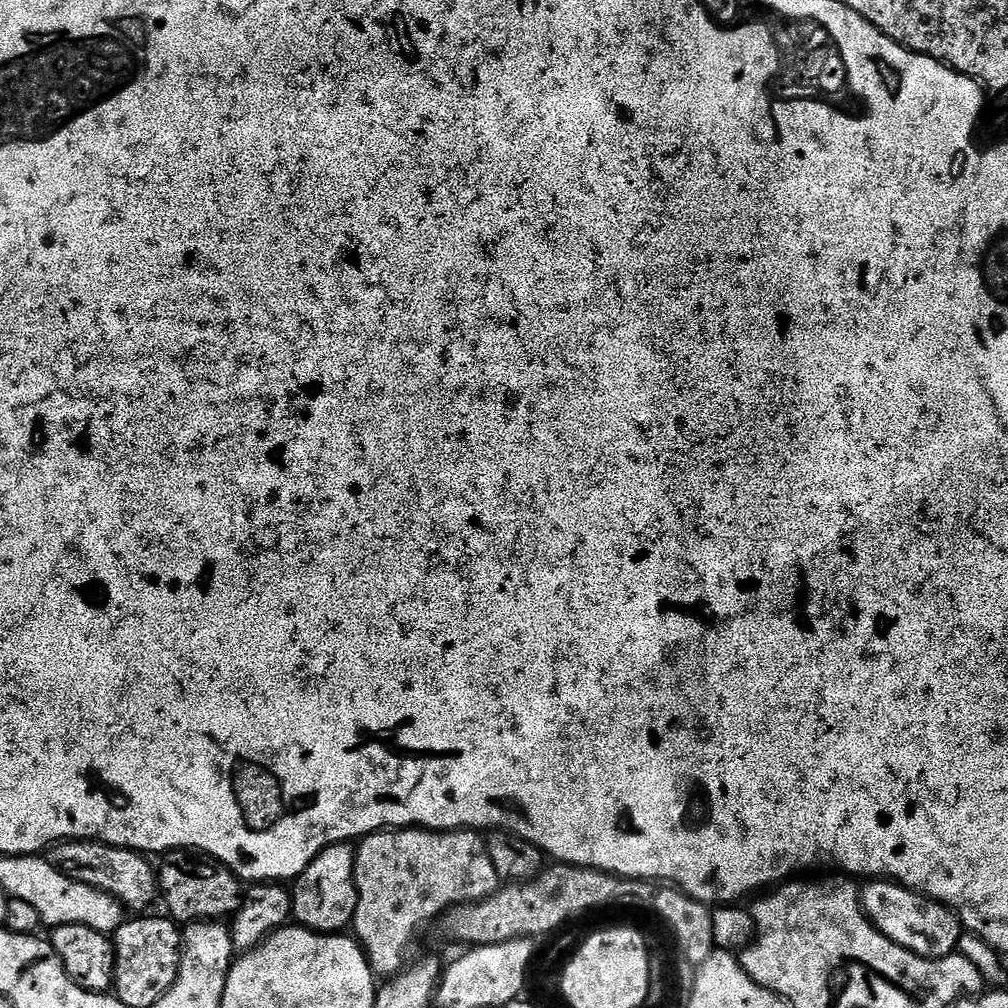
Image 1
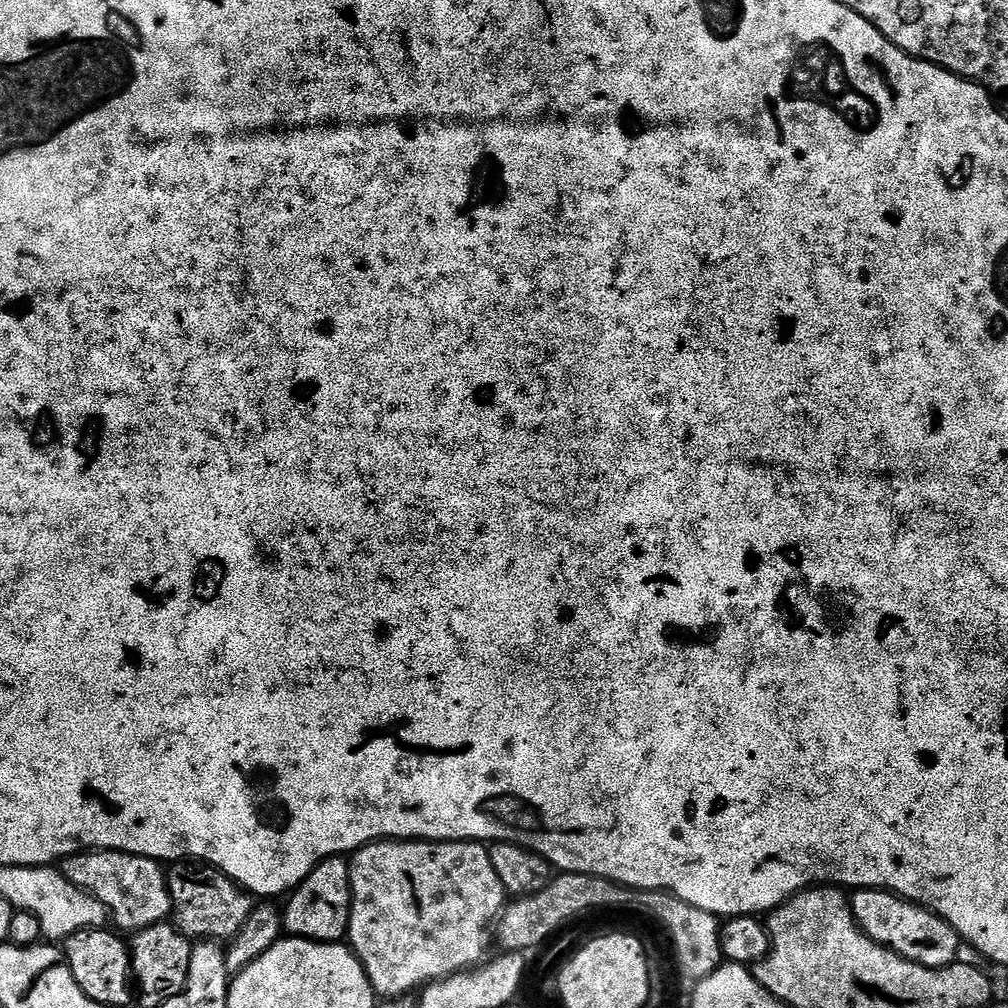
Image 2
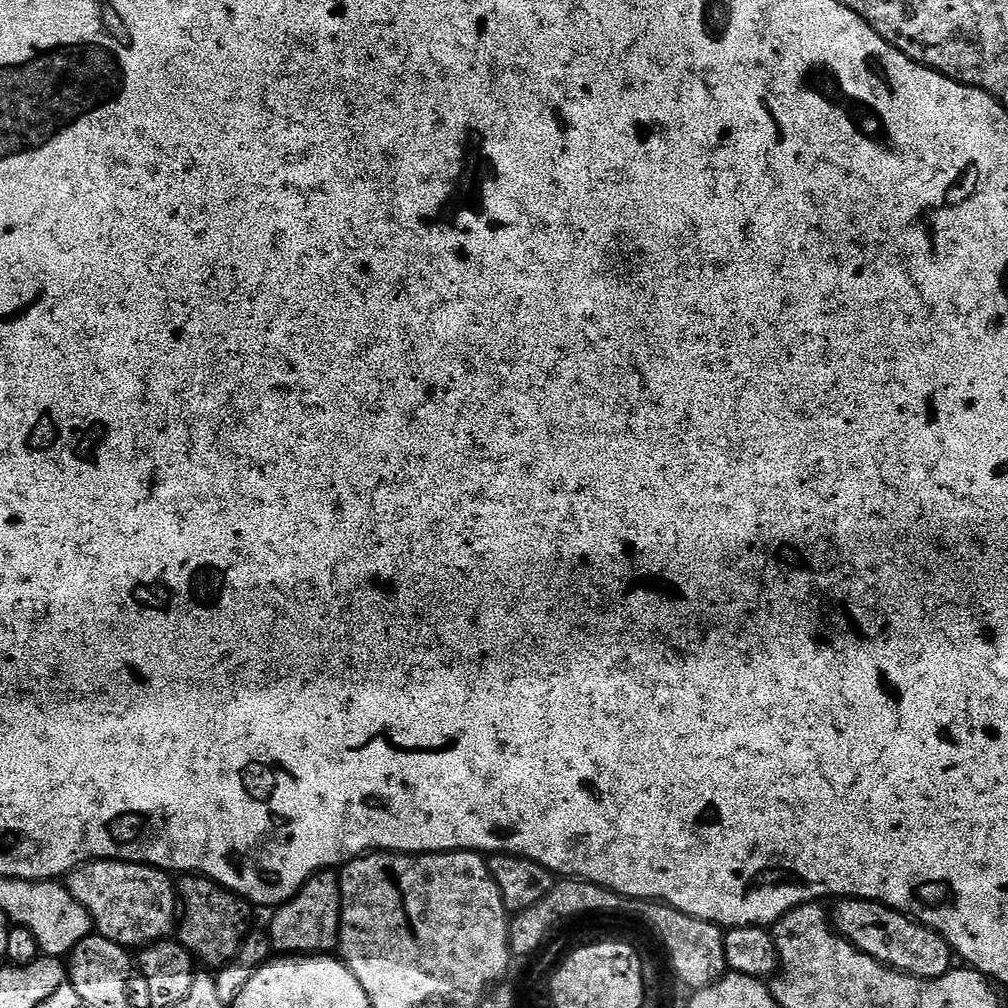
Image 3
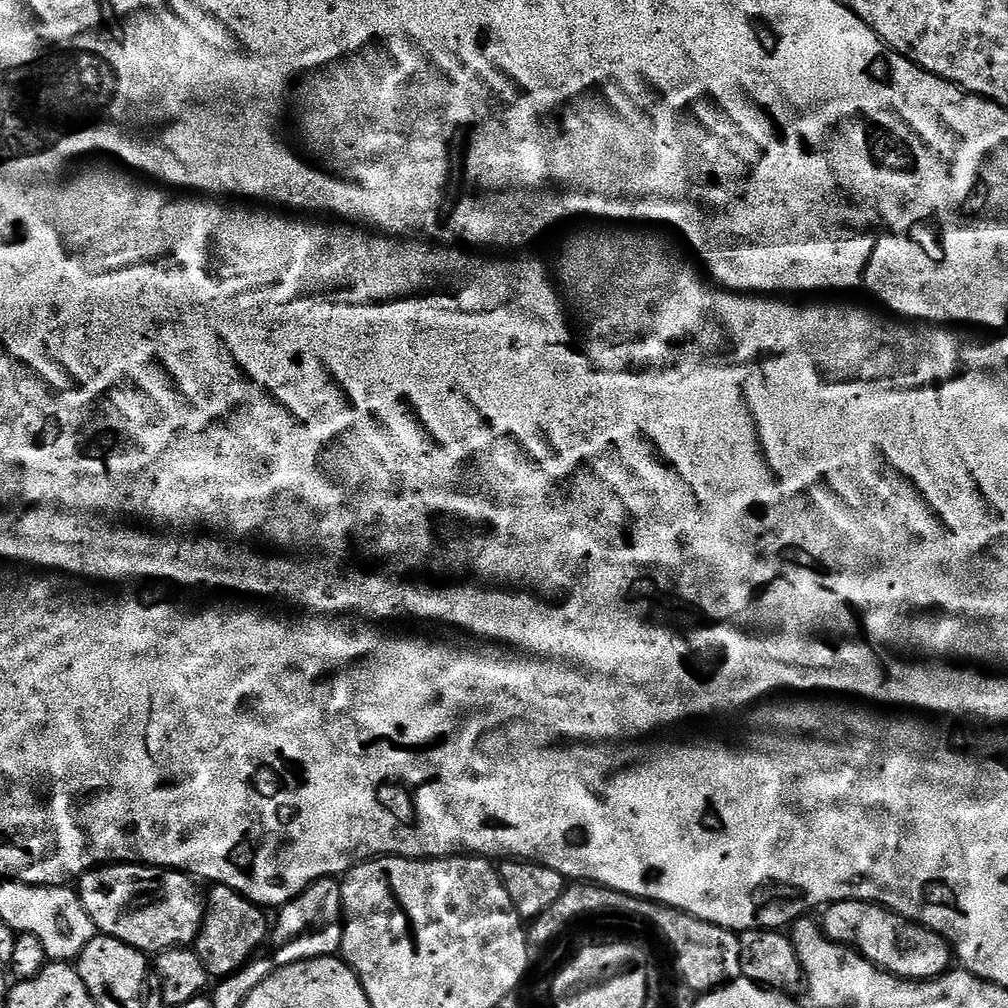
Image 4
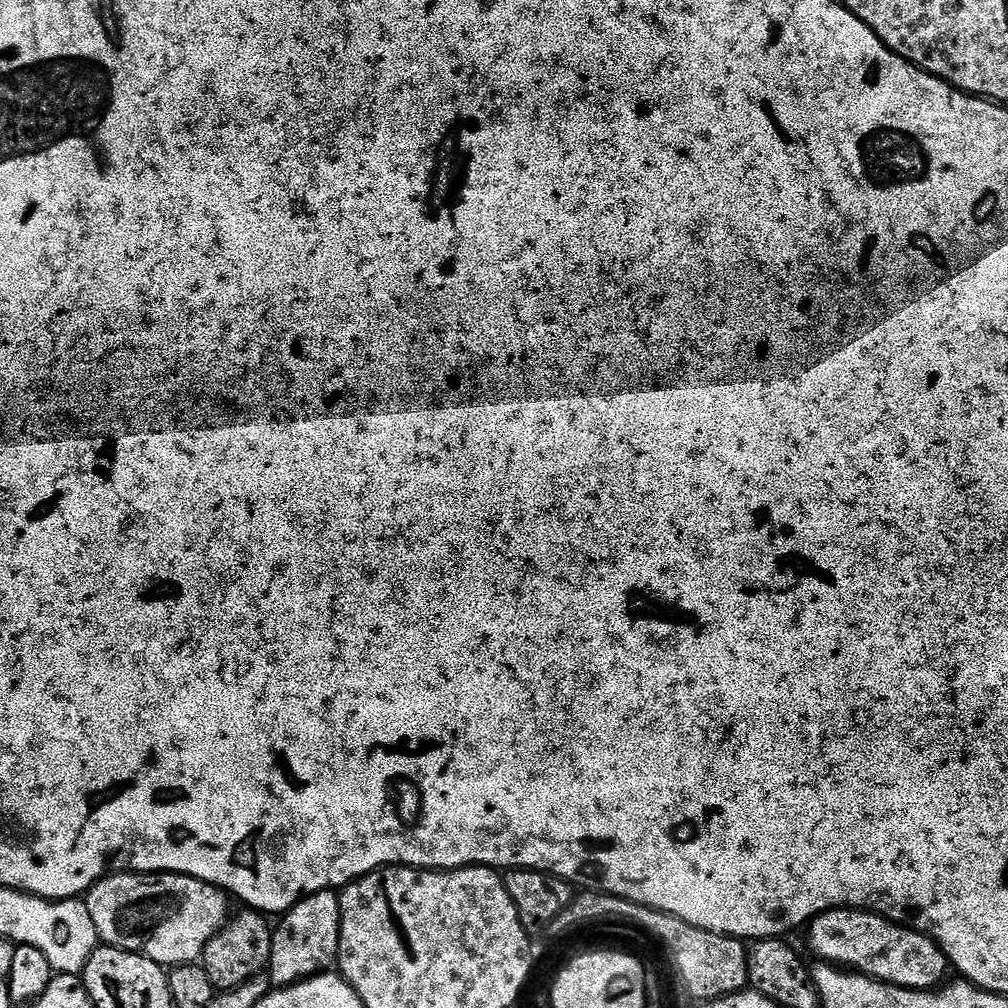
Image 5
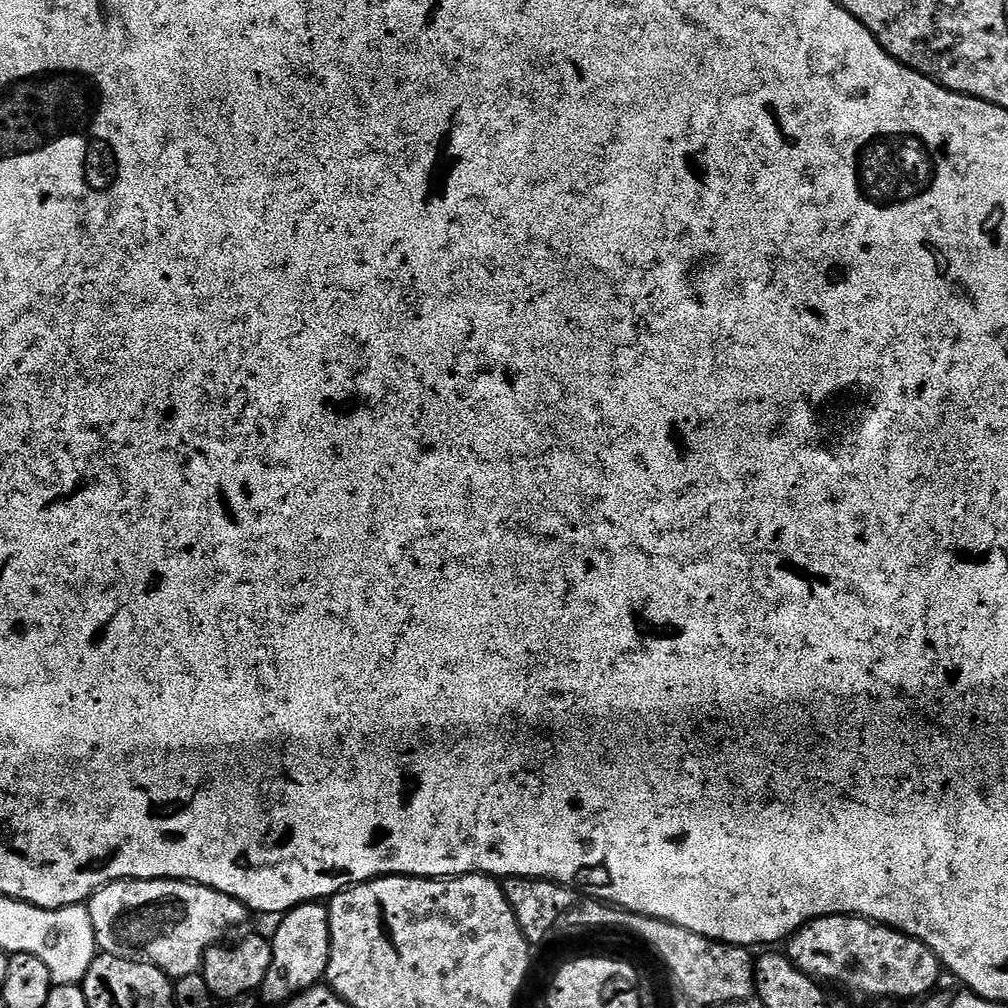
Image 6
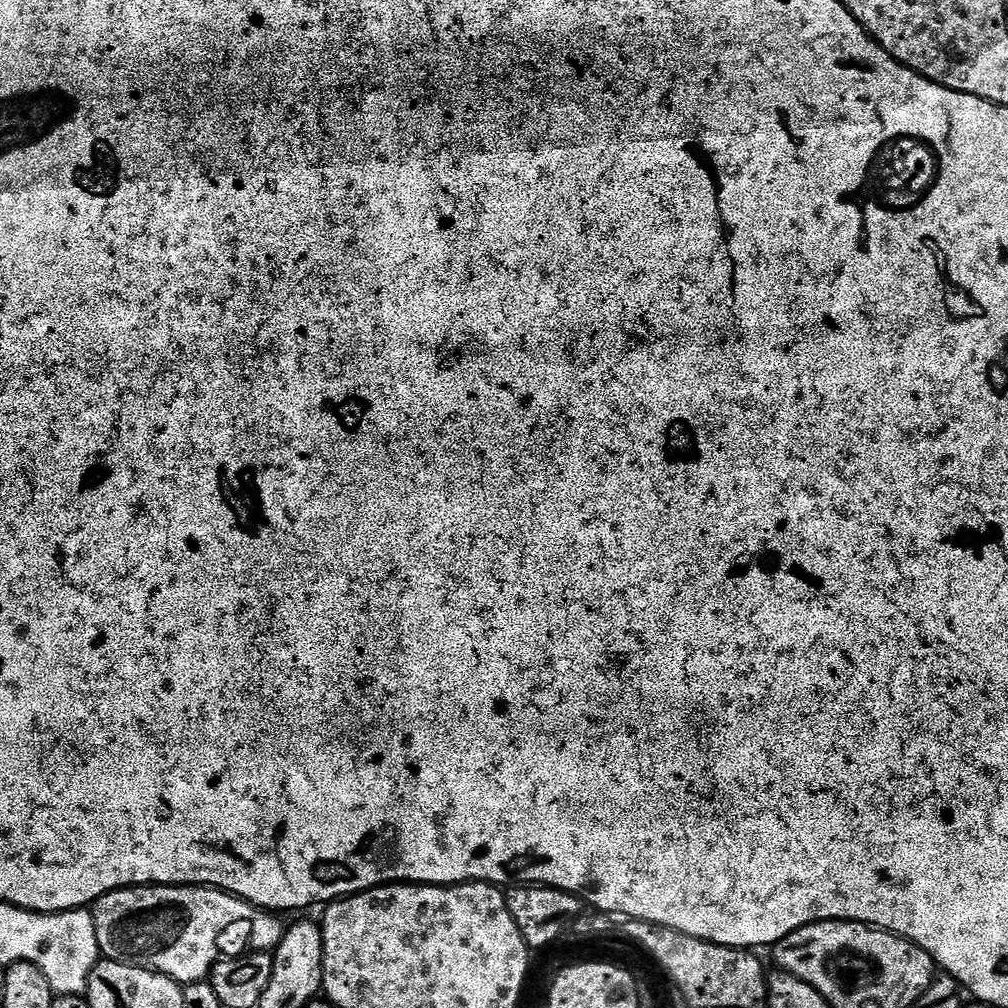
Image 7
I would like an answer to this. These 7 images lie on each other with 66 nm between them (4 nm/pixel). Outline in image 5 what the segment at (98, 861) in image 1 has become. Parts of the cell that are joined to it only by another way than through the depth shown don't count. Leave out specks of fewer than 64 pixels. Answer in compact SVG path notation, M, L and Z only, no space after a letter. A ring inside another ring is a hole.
M118 872L109 874L86 893L88 913L96 927L96 935L109 948L120 948L150 958L161 966L194 964L203 957L204 947L214 933L229 919L229 897L214 884L178 872Z

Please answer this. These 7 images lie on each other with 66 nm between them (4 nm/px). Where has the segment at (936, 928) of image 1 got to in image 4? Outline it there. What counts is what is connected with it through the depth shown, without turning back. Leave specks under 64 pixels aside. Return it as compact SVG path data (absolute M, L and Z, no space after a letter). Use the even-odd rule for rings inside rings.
M847 900L823 909L822 927L827 939L859 953L882 971L904 980L934 980L949 971L954 953L944 939L929 928L910 922L881 904Z

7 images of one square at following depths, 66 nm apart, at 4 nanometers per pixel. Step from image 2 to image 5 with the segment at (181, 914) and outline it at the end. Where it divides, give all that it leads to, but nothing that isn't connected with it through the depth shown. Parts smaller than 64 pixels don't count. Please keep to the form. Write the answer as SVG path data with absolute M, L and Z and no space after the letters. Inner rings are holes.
M240 910L225 923L220 931L214 933L204 947L202 967L210 978L210 982L220 990L237 988L247 980L259 977L268 967L268 959L272 953L273 929L263 915L255 910Z

